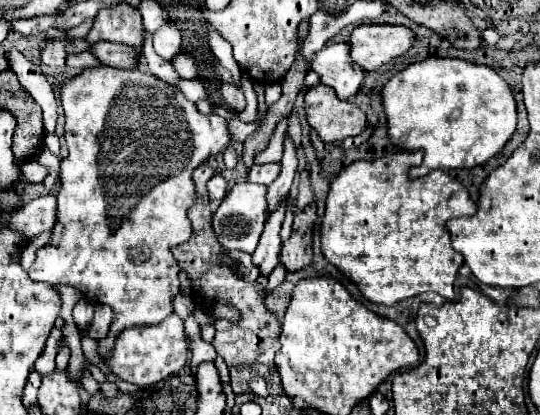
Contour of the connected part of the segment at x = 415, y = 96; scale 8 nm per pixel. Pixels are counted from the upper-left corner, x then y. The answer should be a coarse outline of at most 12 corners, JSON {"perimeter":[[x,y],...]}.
{"perimeter":[[428,57],[382,89],[410,177],[482,165],[516,131],[492,67]]}

